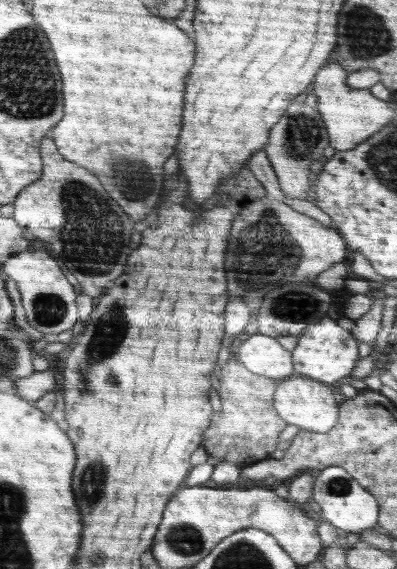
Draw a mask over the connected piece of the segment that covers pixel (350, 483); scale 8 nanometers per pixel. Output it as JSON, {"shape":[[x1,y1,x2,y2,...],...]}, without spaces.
{"shape":[[338,466,326,467,314,473,314,501,320,506,322,516,337,529,344,530,353,536,360,531,374,529,379,522,379,505,375,497,367,492,352,475]]}

